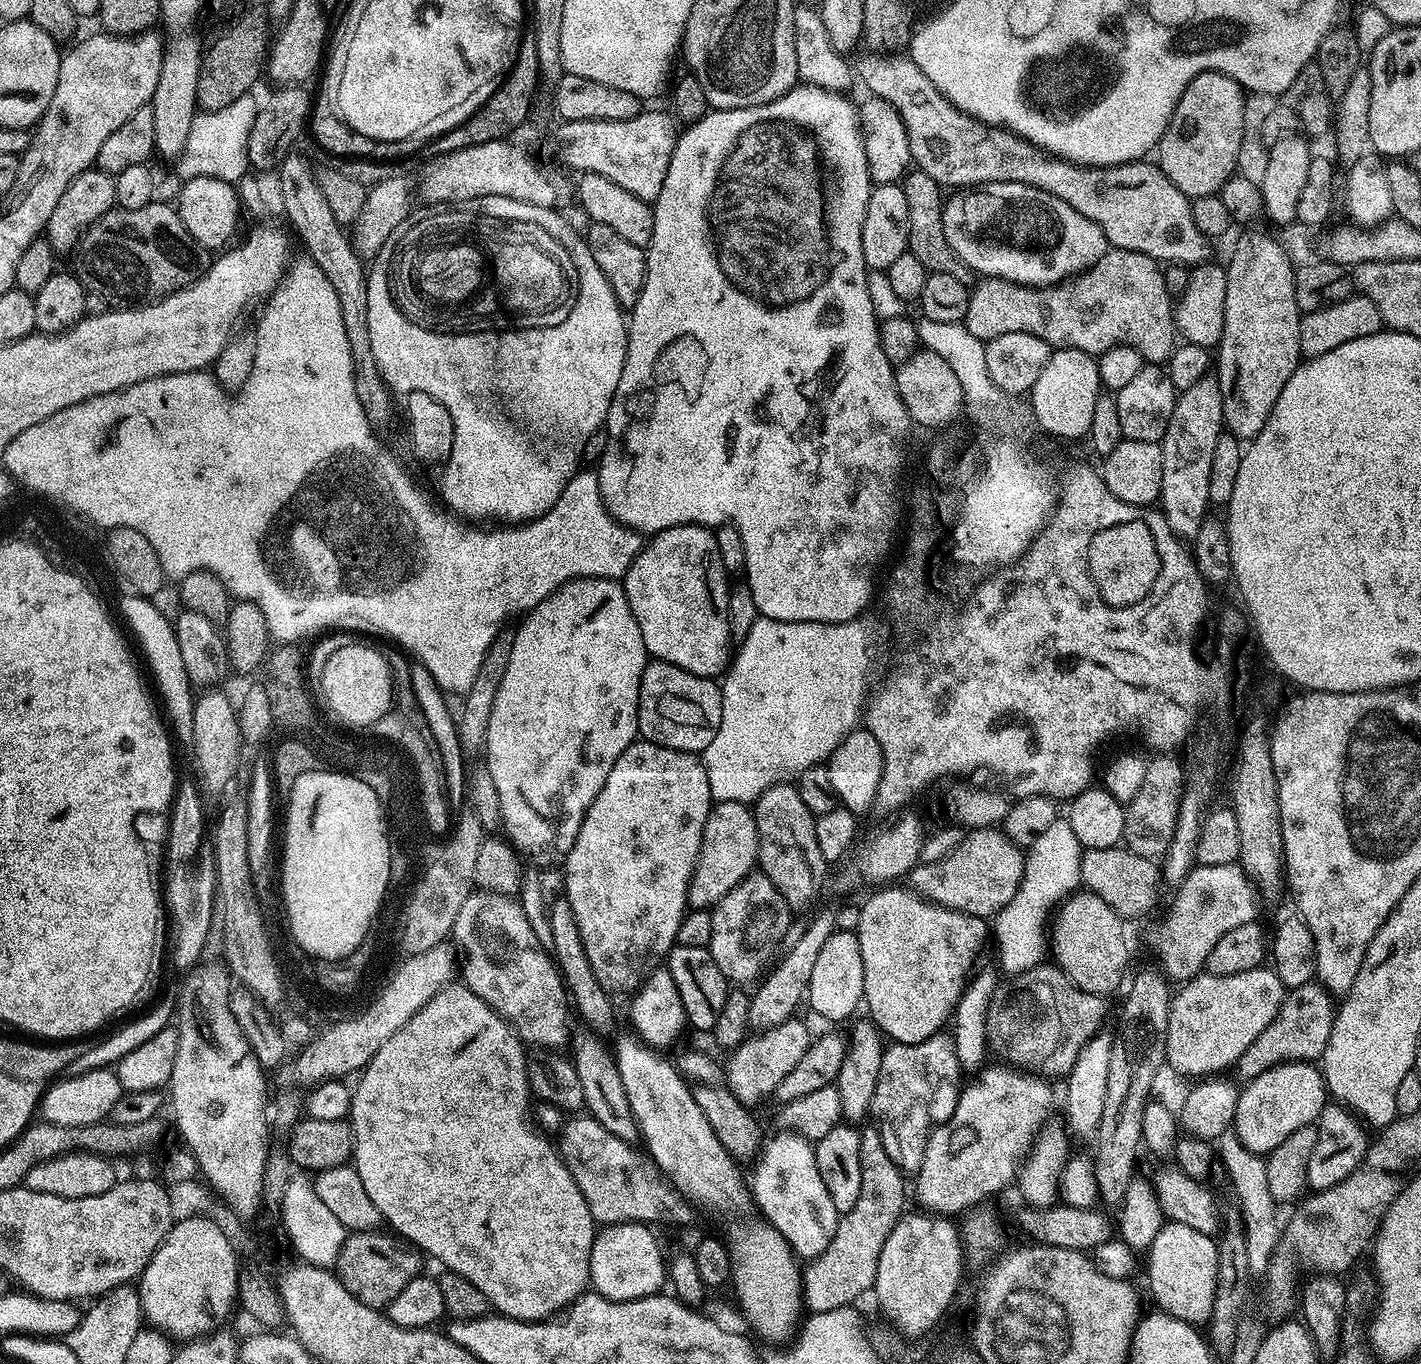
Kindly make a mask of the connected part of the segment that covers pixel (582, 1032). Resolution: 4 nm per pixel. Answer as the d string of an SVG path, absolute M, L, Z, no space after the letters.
M587 1026L573 1027L570 1032L570 1059L582 1085L582 1098L587 1115L595 1118L610 1134L629 1142L640 1140L640 1128L630 1110L630 1098L626 1098L626 1086L622 1086L622 1074L618 1074L613 1049L604 1045L605 1037Z

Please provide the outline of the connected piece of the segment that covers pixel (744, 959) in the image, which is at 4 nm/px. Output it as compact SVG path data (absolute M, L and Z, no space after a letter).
M753 874L734 886L734 890L730 890L730 894L726 894L726 898L711 909L711 914L714 934L708 943L708 951L712 953L714 962L718 962L718 970L722 970L729 982L736 986L748 986L744 984L751 980L759 981L777 959L781 951L780 943L789 939L788 927L792 924L794 910L786 898L778 894L770 878Z

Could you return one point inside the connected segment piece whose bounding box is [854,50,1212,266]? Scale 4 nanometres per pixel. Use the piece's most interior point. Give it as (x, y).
(1138, 208)

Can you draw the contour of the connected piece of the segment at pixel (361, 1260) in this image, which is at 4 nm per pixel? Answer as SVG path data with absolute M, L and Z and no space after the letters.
M373 1230L370 1232L354 1232L345 1240L338 1261L340 1281L362 1302L371 1308L387 1309L414 1278L424 1271L426 1257L419 1248L408 1243L403 1236L393 1234L388 1230Z

